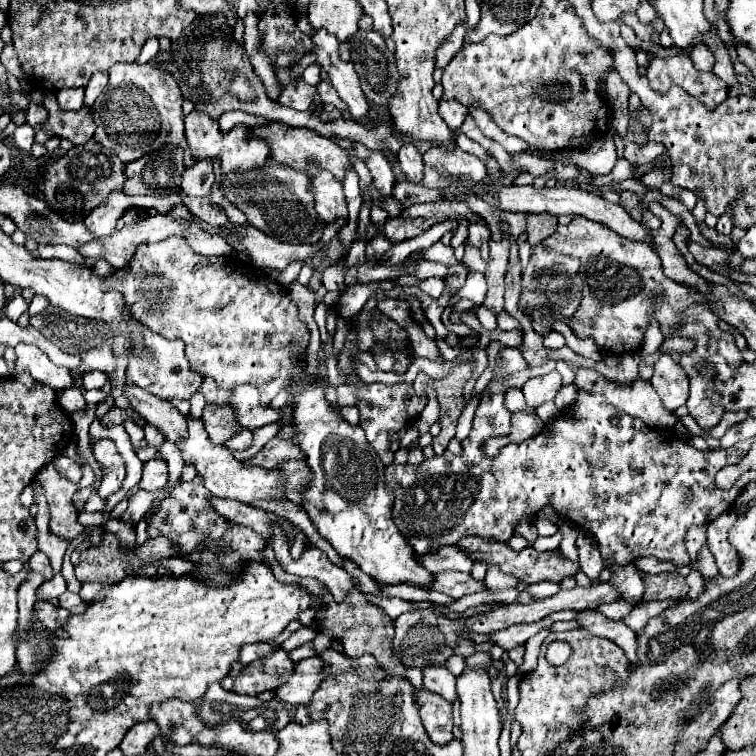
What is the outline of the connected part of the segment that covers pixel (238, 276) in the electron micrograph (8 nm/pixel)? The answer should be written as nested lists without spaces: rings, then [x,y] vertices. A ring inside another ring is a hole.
[[[174,234],[174,236],[170,236],[170,238],[166,238],[166,240],[160,240],[160,242],[154,242],[154,244],[140,244],[140,246],[136,248],[136,252],[132,254],[130,262],[128,262],[128,270],[116,268],[114,274],[104,276],[104,290],[116,290],[116,292],[120,292],[120,294],[124,296],[128,308],[130,308],[130,314],[132,314],[138,322],[142,322],[144,326],[148,326],[152,332],[156,332],[156,334],[160,334],[160,336],[164,336],[164,338],[180,338],[180,340],[186,344],[186,358],[188,358],[192,370],[196,370],[196,372],[198,372],[200,376],[204,376],[204,378],[214,378],[216,384],[218,384],[218,388],[222,388],[222,390],[234,390],[238,384],[246,384],[246,382],[252,384],[252,386],[256,386],[258,392],[260,392],[260,402],[262,402],[262,406],[268,406],[270,400],[272,400],[280,390],[286,388],[288,378],[298,370],[298,368],[296,368],[296,362],[292,360],[292,346],[294,346],[294,342],[302,342],[302,340],[308,340],[308,338],[310,338],[306,326],[298,320],[298,308],[296,308],[296,304],[288,298],[286,288],[284,288],[282,284],[278,284],[268,272],[264,272],[264,270],[260,270],[260,268],[240,266],[240,264],[232,262],[230,258],[226,258],[226,256],[198,256],[198,254],[194,254],[194,252],[190,250],[190,246],[184,242],[184,238],[182,238],[180,234]]]

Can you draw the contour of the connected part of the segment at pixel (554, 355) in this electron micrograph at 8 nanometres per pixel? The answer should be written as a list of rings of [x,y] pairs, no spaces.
[[[562,346],[562,348],[556,348],[556,350],[550,350],[548,358],[550,358],[550,360],[570,360],[570,362],[578,362],[578,364],[582,364],[582,366],[586,366],[586,368],[590,368],[590,364],[596,364],[594,360],[584,358],[584,356],[576,354],[576,352],[572,352],[568,346]]]

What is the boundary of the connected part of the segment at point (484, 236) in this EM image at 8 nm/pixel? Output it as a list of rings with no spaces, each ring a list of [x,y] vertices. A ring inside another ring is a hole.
[[[472,222],[470,224],[470,240],[472,240],[472,244],[474,246],[478,246],[482,240],[488,240],[490,238],[490,230],[488,230],[488,226],[480,226],[480,222]]]

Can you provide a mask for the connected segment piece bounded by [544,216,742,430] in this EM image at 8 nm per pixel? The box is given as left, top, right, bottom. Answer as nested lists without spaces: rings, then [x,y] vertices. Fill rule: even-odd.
[[[574,216],[568,226],[560,224],[556,232],[544,240],[544,244],[554,252],[580,258],[580,276],[586,278],[586,286],[578,312],[568,320],[578,338],[590,336],[606,354],[624,356],[642,346],[644,330],[648,328],[650,318],[656,318],[664,336],[688,336],[696,340],[696,350],[682,354],[682,368],[690,376],[690,398],[686,406],[700,428],[714,428],[720,422],[724,408],[712,404],[704,396],[704,390],[712,388],[712,368],[696,372],[694,362],[714,354],[724,356],[730,366],[738,366],[742,362],[742,354],[736,348],[732,334],[718,328],[718,316],[710,312],[704,302],[696,302],[696,294],[692,294],[692,290],[670,280],[662,272],[660,258],[650,244],[628,240],[600,222]]]

